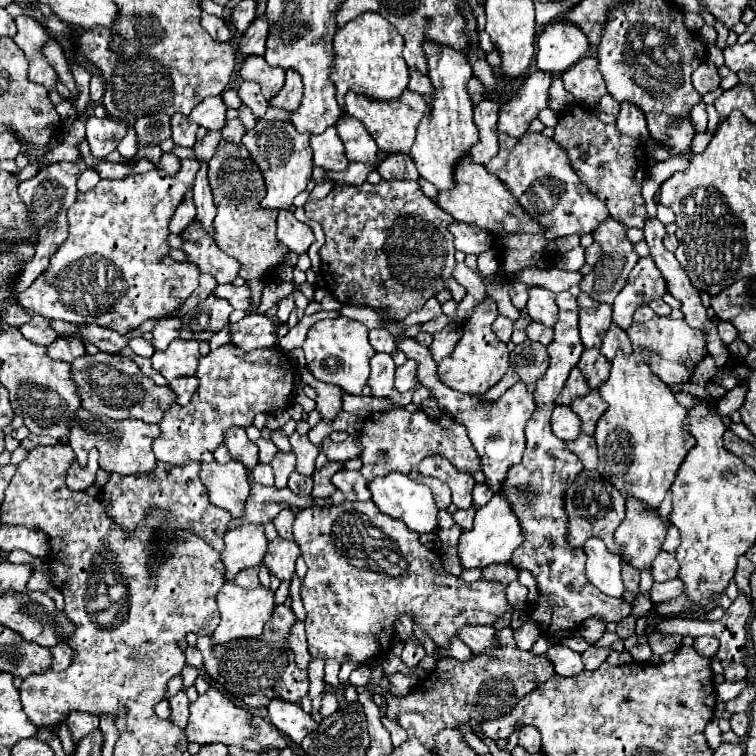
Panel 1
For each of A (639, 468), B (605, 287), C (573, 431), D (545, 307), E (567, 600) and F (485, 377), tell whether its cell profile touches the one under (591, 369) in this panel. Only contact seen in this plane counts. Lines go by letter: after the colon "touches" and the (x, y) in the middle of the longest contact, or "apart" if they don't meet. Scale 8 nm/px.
A: touches (607, 376)
B: apart
C: apart
D: apart
E: touches (580, 357)
F: apart

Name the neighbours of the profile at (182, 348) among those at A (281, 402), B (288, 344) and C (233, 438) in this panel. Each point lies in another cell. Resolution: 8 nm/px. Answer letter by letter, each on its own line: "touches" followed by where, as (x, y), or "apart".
A: touches (197, 365)
B: apart
C: apart

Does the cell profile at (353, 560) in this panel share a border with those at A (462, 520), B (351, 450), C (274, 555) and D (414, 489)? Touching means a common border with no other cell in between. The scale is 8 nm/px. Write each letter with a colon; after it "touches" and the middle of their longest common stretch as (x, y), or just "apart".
A: apart
B: apart
C: touches (298, 545)
D: touches (393, 517)

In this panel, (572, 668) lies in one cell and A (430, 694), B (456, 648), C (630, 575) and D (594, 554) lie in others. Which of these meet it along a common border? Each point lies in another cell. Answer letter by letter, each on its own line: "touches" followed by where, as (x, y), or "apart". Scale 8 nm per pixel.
A: touches (550, 662)
B: apart
C: apart
D: apart

